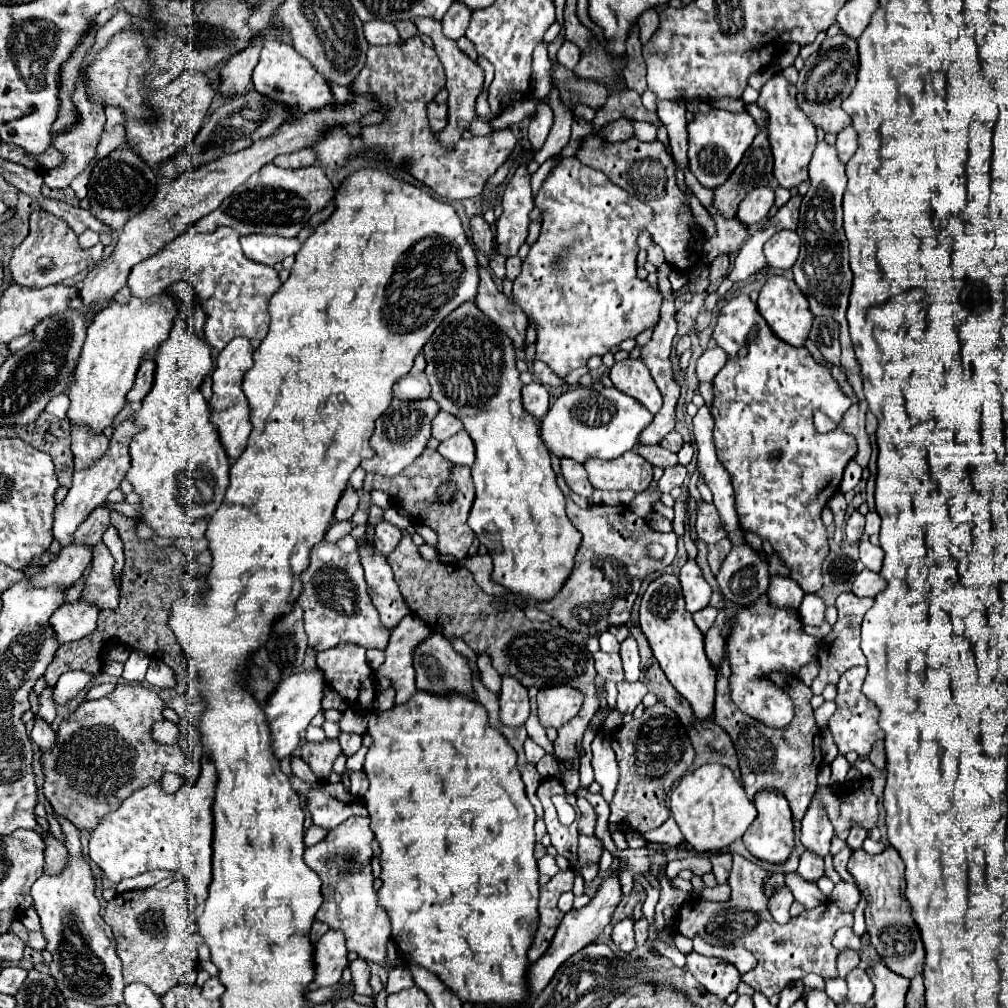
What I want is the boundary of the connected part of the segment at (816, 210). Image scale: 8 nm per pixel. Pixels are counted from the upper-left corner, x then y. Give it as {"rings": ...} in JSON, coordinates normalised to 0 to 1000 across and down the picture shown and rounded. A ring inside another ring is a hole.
{"rings":[[[818,141],[811,143],[805,163],[803,163],[803,177],[805,185],[803,190],[797,194],[795,200],[795,212],[793,212],[793,226],[791,232],[795,234],[795,250],[787,264],[789,282],[793,288],[801,294],[803,306],[809,313],[824,313],[834,321],[834,363],[840,379],[846,383],[848,391],[856,393],[856,381],[852,373],[852,359],[846,349],[846,341],[840,329],[840,296],[844,290],[844,268],[842,268],[842,240],[836,230],[836,206],[834,196],[840,183],[838,175],[838,163],[832,161],[828,145],[822,145]]]}

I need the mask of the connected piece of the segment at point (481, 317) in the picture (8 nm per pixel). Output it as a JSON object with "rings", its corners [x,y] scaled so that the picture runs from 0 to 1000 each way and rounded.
{"rings":[[[461,300],[438,319],[420,347],[428,395],[438,407],[459,419],[473,444],[473,456],[467,462],[473,492],[465,510],[465,522],[489,554],[489,575],[497,577],[511,591],[547,595],[568,563],[568,552],[574,544],[576,530],[561,510],[561,492],[551,478],[545,446],[541,446],[541,438],[537,438],[537,421],[527,411],[521,411],[517,399],[519,381],[511,365],[511,345],[507,335],[495,329],[471,300]]]}

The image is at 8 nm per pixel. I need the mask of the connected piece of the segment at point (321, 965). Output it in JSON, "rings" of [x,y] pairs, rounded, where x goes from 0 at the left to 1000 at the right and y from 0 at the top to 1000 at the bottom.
{"rings":[[[326,923],[313,937],[313,976],[330,978],[338,972],[338,964],[346,958],[342,929],[336,923]]]}

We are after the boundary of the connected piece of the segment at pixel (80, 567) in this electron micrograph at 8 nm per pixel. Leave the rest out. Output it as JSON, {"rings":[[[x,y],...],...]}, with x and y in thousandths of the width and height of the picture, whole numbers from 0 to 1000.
{"rings":[[[70,540],[59,548],[59,552],[49,560],[45,569],[37,571],[33,575],[33,581],[47,581],[47,579],[63,579],[70,581],[74,579],[80,571],[82,565],[90,560],[90,544],[92,542],[80,542],[80,540]]]}

